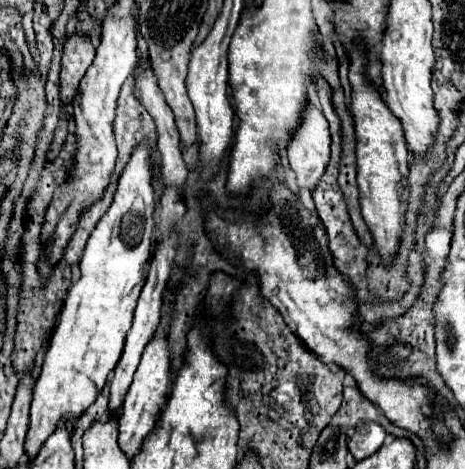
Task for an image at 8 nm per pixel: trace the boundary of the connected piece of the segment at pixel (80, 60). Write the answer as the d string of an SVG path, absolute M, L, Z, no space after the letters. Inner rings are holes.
M69 33L69 37L63 43L63 55L61 55L61 73L59 73L59 93L63 109L71 119L71 103L75 99L75 91L79 89L79 81L83 79L87 67L91 65L95 57L95 45L91 37Z

